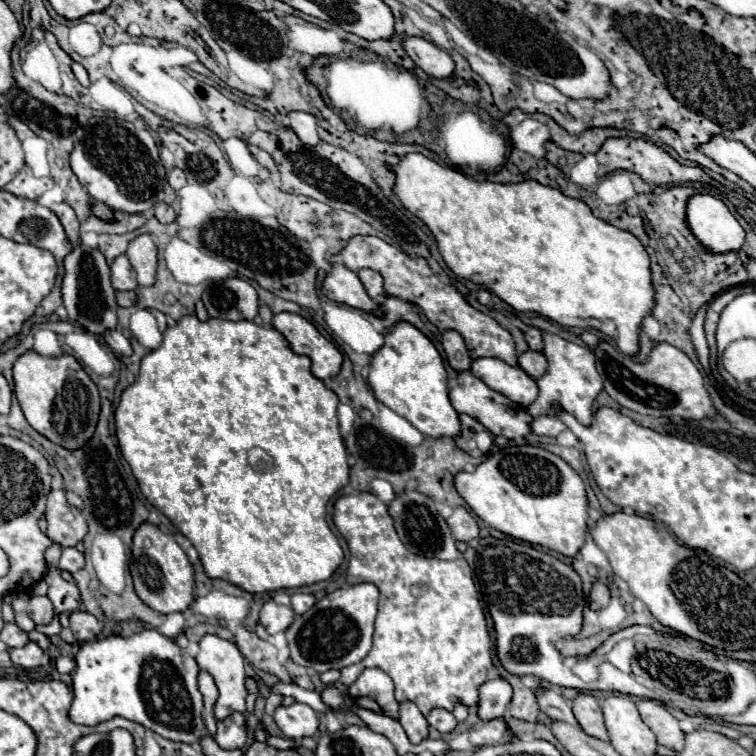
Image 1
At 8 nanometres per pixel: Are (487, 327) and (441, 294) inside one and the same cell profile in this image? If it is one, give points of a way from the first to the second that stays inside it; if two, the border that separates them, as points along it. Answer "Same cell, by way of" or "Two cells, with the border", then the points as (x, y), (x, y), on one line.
Same cell, by way of (477, 325)

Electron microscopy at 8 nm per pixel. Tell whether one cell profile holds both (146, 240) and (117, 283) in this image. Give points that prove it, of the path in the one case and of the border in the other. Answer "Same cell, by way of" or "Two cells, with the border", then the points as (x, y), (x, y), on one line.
Two cells, with the border (126, 254), (128, 261), (130, 261), (130, 265), (132, 265), (134, 271), (136, 272), (137, 282), (140, 287)

